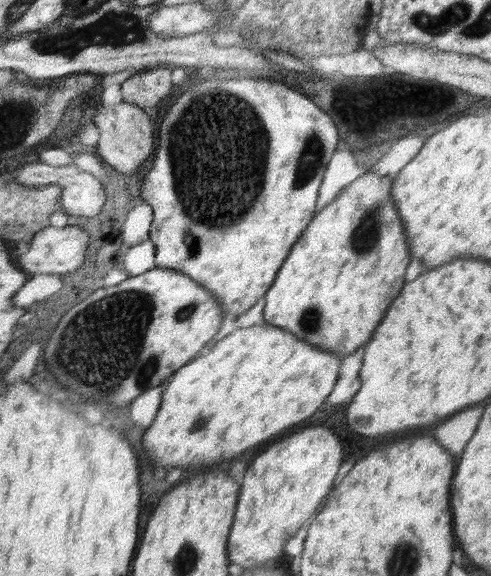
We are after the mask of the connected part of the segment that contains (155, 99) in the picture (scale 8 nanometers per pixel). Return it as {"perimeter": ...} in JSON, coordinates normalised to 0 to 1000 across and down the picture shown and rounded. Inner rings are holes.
{"perimeter":[[[346,115],[275,125],[246,148],[251,175],[269,177],[283,188],[320,184],[354,148]]]}

